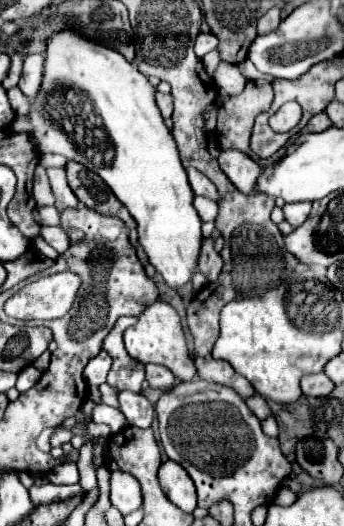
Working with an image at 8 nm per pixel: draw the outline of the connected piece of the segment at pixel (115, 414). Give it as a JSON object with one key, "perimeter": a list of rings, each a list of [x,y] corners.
{"perimeter":[[[96,405],[92,409],[92,421],[94,423],[106,423],[112,427],[112,433],[118,433],[122,431],[128,423],[126,423],[126,417],[122,415],[120,409],[114,409],[114,407],[108,407],[108,405]]]}

